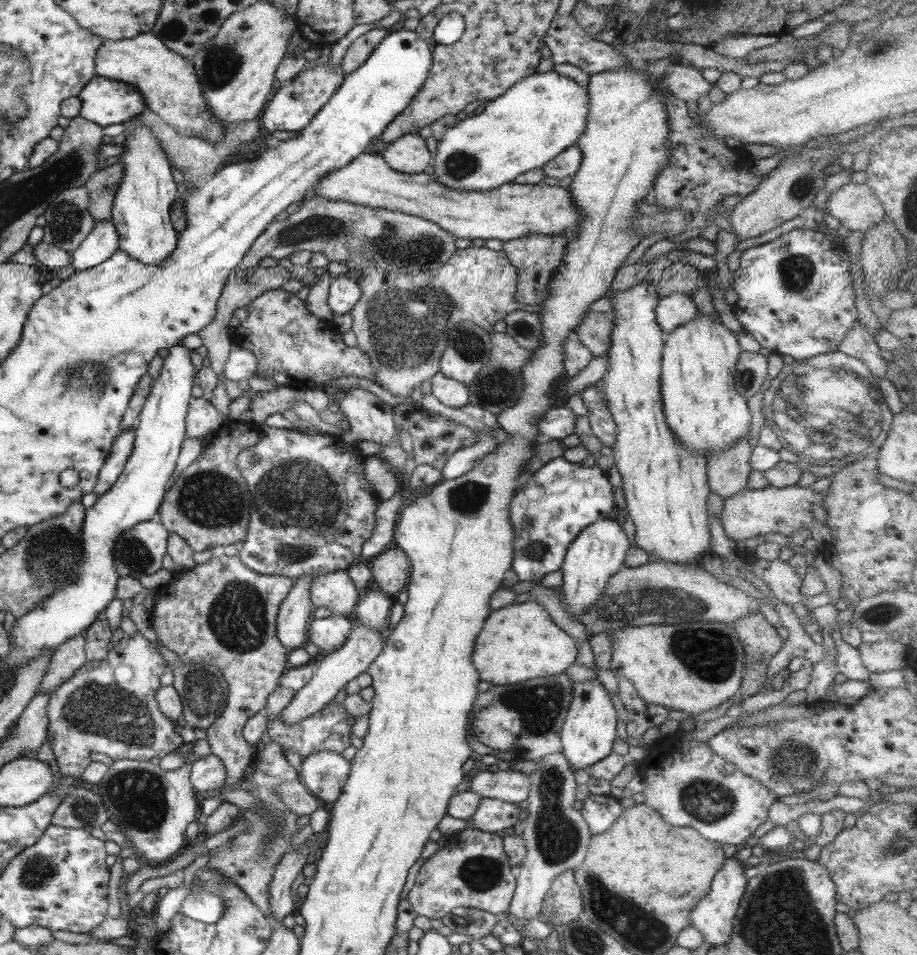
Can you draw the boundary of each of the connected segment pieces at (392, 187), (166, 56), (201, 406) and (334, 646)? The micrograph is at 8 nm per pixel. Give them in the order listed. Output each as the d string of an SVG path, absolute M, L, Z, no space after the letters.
M362 153L342 168L334 169L323 176L314 185L314 192L318 197L329 200L347 201L354 205L364 205L374 209L388 209L388 211L402 212L410 216L420 216L424 220L438 225L454 239L498 239L500 241L516 240L524 236L565 235L566 230L580 230L582 215L576 209L576 202L572 201L572 193L560 185L546 185L544 182L538 184L518 184L517 182L506 183L498 188L486 192L462 192L450 188L441 182L434 174L418 173L408 174L395 171L388 166L381 154Z
M140 33L138 36L124 40L105 40L98 49L96 55L96 74L119 80L136 87L145 98L147 107L157 114L168 126L171 126L182 136L191 136L205 140L213 147L223 141L225 126L210 111L208 103L203 95L203 87L200 86L193 62L190 58L182 56L169 48L160 40L155 33Z
M192 397L186 417L185 435L187 438L201 440L207 434L217 431L227 419L212 405L208 397Z
M340 615L320 619L313 617L309 623L307 641L316 644L322 654L337 651L350 636L351 621Z

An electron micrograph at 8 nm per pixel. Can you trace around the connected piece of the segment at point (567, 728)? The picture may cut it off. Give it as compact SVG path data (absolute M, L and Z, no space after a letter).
M598 679L574 683L572 702L570 702L570 709L560 734L562 754L574 768L574 771L587 770L588 767L600 762L613 752L614 740L618 736L616 715L614 699Z

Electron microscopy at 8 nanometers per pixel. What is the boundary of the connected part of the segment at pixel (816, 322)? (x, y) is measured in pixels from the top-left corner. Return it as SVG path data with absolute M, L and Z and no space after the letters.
M794 229L792 232L780 236L780 238L776 238L776 240L772 240L772 242L760 244L760 246L754 246L743 251L743 254L740 256L740 268L734 271L733 287L738 293L738 301L733 305L733 312L740 321L740 324L742 324L745 333L750 334L762 348L766 348L777 355L788 354L788 356L792 356L796 361L799 361L818 356L819 354L835 352L838 346L844 341L846 334L853 329L855 322L859 320L855 303L856 291L852 287L853 278L850 274L850 266L849 253L843 246L834 243L832 239L824 235L821 231L815 229Z

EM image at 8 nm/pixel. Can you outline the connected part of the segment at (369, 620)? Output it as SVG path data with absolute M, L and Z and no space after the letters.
M371 587L365 595L359 595L356 605L358 620L372 629L388 631L388 616L394 601L394 596L386 595L377 587Z

